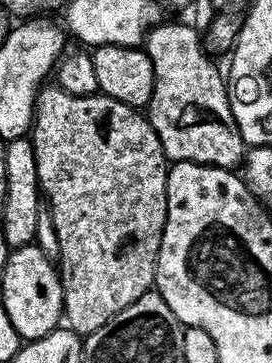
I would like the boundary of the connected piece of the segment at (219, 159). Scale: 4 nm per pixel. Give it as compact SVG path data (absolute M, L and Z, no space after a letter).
M164 20L151 27L145 39L145 49L153 64L153 96L149 107L151 127L161 140L163 154L172 163L196 162L206 166L219 166L222 170L238 167L245 158L245 143L233 120L231 101L227 95L227 82L214 66L212 55L203 49L200 31L193 25Z

